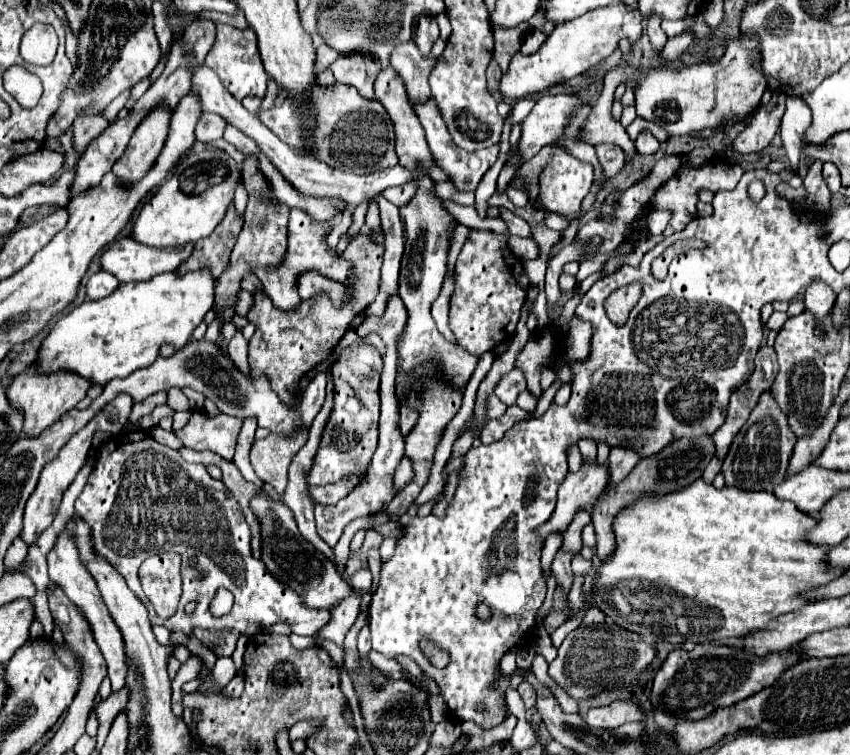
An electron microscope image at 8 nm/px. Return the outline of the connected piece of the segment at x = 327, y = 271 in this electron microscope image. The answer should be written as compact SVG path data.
M293 208L289 214L289 234L287 234L287 252L279 264L279 268L275 270L263 270L257 268L253 270L259 278L259 282L263 284L263 290L267 294L267 298L273 302L275 308L279 310L295 310L301 304L301 296L297 294L297 278L307 272L307 270L315 270L319 274L323 274L329 280L335 282L349 282L349 278L353 276L353 264L345 258L341 258L337 254L337 250L331 250L327 246L327 234L331 232L327 222L315 222L311 220L311 216L299 208Z

